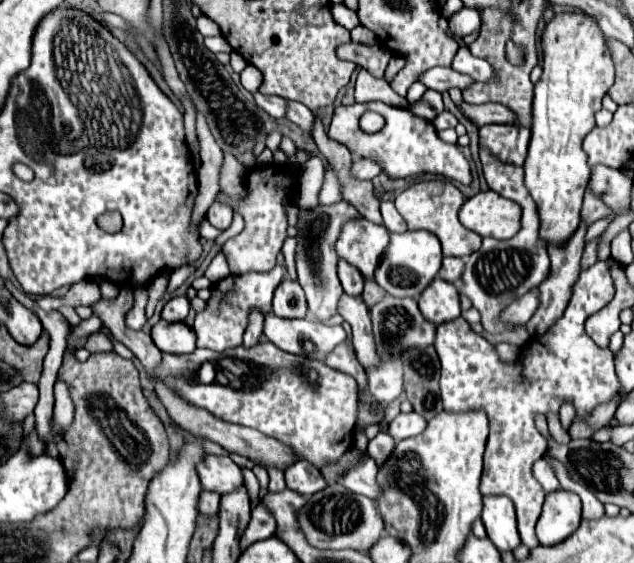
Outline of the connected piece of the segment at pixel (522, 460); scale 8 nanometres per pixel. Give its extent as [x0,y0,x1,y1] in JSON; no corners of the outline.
[434,259,618,547]

